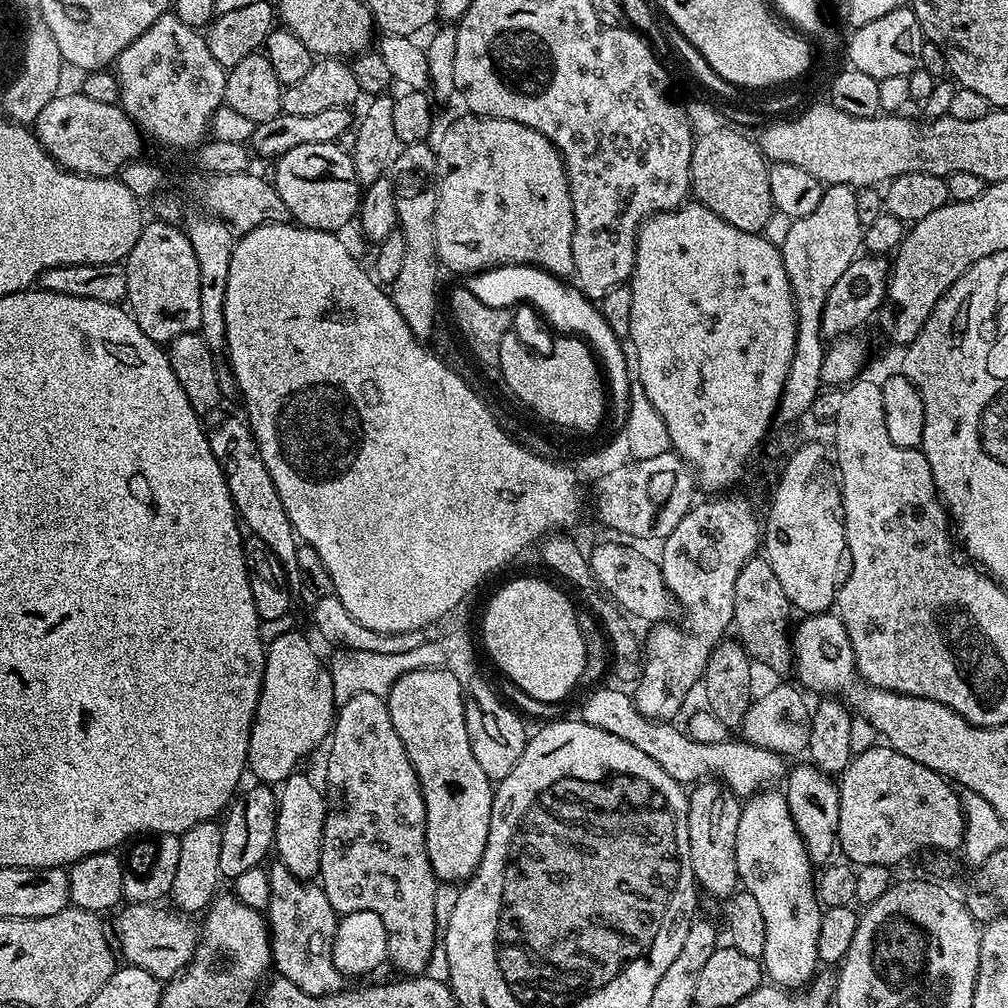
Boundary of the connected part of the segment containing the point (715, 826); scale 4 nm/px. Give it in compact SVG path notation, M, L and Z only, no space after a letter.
M700 782L688 792L688 829L690 830L690 866L694 870L694 878L701 889L704 888L712 896L727 898L737 891L740 884L740 875L738 874L738 862L736 861L736 839L738 838L738 818L742 807L741 797L735 796L732 791L720 782Z

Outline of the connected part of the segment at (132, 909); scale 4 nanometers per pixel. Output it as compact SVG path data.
M128 904L115 913L114 944L123 963L133 968L150 970L162 982L173 980L192 960L198 939L198 928L187 915L171 907L156 904Z

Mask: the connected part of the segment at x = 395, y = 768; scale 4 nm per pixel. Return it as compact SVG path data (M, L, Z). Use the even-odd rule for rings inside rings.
M371 690L368 692L355 692L349 700L343 701L339 705L327 748L328 780L334 787L340 788L341 794L344 795L344 805L337 812L336 809L329 811L324 823L324 839L320 842L319 883L322 885L332 908L337 910L361 908L362 910L370 910L374 914L378 914L378 918L382 918L382 926L386 926L386 934L388 935L387 963L389 965L393 964L400 971L397 973L404 976L427 973L432 951L438 946L438 925L434 914L434 894L436 893L438 881L434 870L430 866L430 858L426 850L426 806L424 805L424 795L420 789L418 774L406 754L406 746L402 746L402 738L398 738L398 734L394 730L394 722L390 722L387 699L379 691Z

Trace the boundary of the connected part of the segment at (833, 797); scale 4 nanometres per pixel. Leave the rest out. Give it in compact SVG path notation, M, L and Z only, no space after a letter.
M811 762L803 763L793 772L791 769L787 773L788 785L783 785L782 791L788 803L790 818L794 820L794 826L806 846L809 858L813 865L824 866L833 859L832 851L835 853L838 848L840 790L837 781L829 773L819 772L816 765Z

